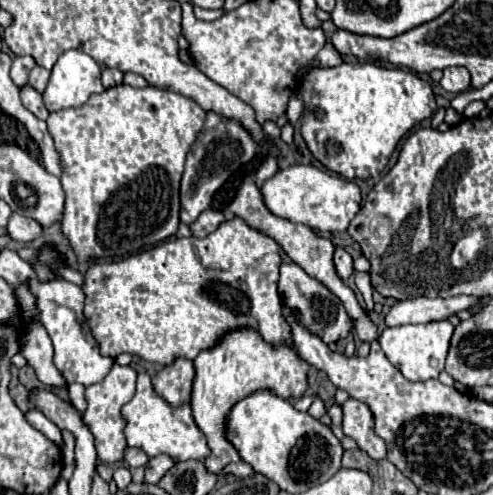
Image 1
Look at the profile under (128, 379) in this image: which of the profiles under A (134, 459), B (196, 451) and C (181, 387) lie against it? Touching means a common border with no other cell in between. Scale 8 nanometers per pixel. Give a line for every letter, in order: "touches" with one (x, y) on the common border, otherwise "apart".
A: touches (124, 454)
B: touches (123, 405)
C: apart

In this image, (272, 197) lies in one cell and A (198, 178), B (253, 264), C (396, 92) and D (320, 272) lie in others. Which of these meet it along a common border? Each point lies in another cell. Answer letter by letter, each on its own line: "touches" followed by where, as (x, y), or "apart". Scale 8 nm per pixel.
A: apart
B: apart
C: touches (344, 178)
D: touches (289, 219)

